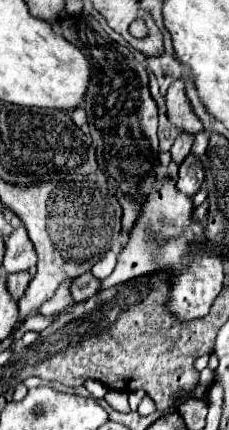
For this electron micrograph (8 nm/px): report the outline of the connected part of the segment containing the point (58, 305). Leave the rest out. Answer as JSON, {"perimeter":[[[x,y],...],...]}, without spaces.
{"perimeter":[[[66,278],[66,280],[58,286],[58,290],[54,292],[54,296],[38,308],[38,314],[46,316],[46,318],[52,318],[52,316],[60,314],[64,308],[68,308],[68,306],[74,302],[74,300],[72,300],[72,294],[70,294],[72,282],[74,282],[72,278]]]}

